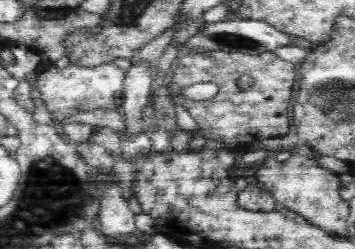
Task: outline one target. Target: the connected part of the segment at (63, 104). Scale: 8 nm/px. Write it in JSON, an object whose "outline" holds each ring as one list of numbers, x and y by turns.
{"outline":[[114,63,98,66,96,69,84,69,78,66,68,66,58,70,50,66,42,74,38,74,36,82,32,84,38,91,44,106,51,116,50,127,54,127,58,118,78,116,82,112,93,110,113,110,122,113,121,105,116,102,115,96,125,95,125,77,127,70,122,70]]}

